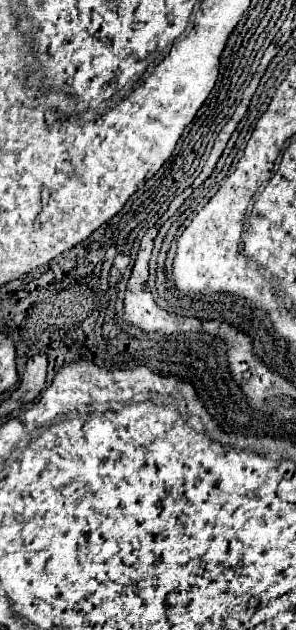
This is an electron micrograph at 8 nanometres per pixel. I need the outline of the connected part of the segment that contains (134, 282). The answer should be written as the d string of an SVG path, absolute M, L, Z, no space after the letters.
M174 211L164 213L164 215L156 221L156 225L142 237L140 249L138 249L138 257L136 257L134 267L132 267L132 275L130 275L128 283L126 283L126 293L124 293L124 321L136 325L136 327L142 329L144 333L150 333L150 331L152 331L152 333L160 333L160 335L172 335L173 333L202 331L202 323L200 323L200 321L190 319L190 317L178 317L178 315L174 315L174 313L168 313L168 311L160 309L160 307L154 303L154 299L152 299L152 295L150 295L150 291L148 291L148 287L146 287L146 281L148 281L148 261L150 261L154 237L156 237L160 225L162 225L168 217L172 217L172 213L174 213Z

